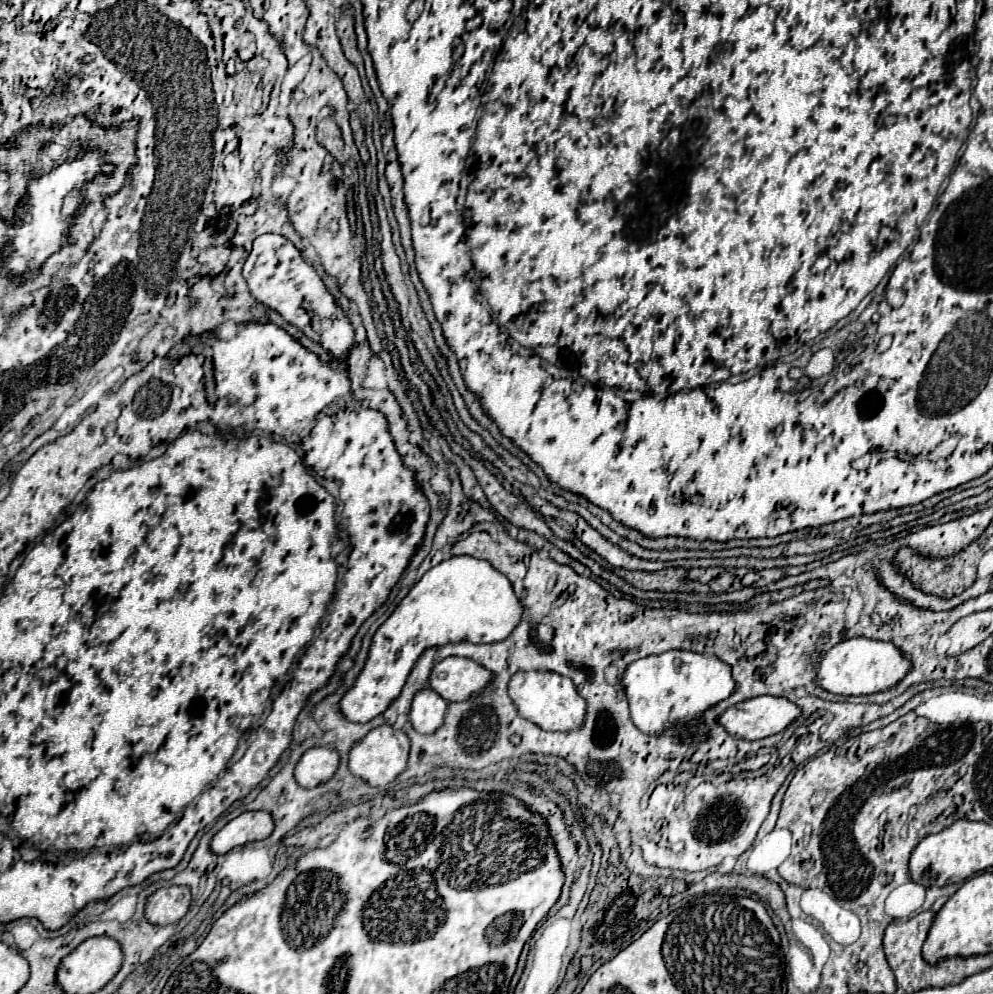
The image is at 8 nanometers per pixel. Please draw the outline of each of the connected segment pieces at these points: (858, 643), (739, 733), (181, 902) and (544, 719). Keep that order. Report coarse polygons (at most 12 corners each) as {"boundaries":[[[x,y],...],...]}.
{"boundaries":[[[866,637],[842,641],[818,665],[836,695],[896,687],[912,661]],[[786,697],[742,701],[720,717],[740,739],[764,739],[800,717]],[[190,887],[158,889],[146,919],[174,925],[188,913]],[[552,671],[512,675],[520,717],[544,731],[584,725],[586,701]]]}

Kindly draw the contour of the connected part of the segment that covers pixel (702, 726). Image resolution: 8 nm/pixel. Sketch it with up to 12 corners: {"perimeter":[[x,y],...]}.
{"perimeter":[[666,651],[630,663],[634,725],[706,741],[702,715],[736,691],[728,663]]}

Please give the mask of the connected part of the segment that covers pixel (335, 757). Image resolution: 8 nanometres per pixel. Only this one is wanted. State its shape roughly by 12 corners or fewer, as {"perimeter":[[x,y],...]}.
{"perimeter":[[314,747],[296,765],[300,787],[328,783],[338,771],[334,747]]}

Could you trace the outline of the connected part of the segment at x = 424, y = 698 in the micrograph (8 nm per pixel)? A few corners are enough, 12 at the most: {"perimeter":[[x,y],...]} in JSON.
{"perimeter":[[434,689],[416,693],[408,717],[418,733],[444,725],[448,701]]}

